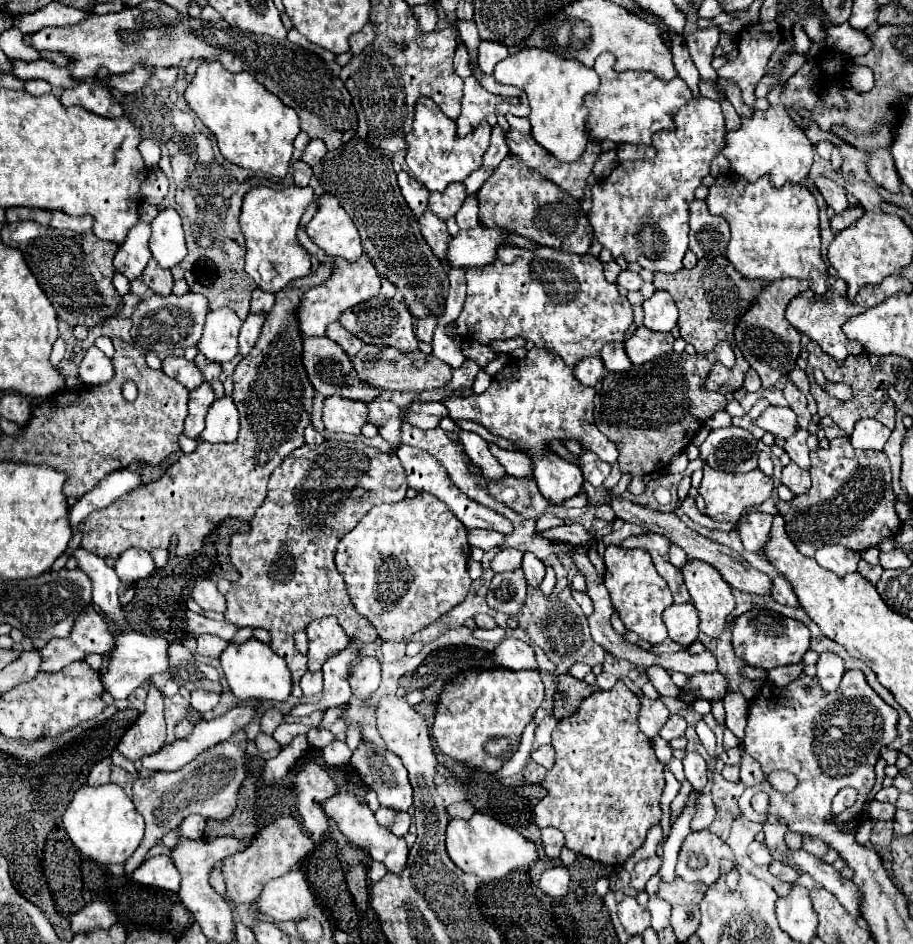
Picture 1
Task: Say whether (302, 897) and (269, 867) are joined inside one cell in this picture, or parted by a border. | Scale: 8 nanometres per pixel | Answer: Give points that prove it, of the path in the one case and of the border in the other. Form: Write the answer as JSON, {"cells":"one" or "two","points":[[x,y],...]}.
{"cells":"two","points":[[256,901],[261,895],[261,890],[271,880],[301,868]]}

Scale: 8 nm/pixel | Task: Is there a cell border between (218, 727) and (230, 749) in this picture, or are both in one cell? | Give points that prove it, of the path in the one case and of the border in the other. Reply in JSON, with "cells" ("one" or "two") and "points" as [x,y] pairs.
{"cells":"two","points":[[156,772],[180,770],[185,764],[192,762],[199,754],[206,752],[209,748],[219,744],[219,742],[224,742],[234,733],[243,729]]}

